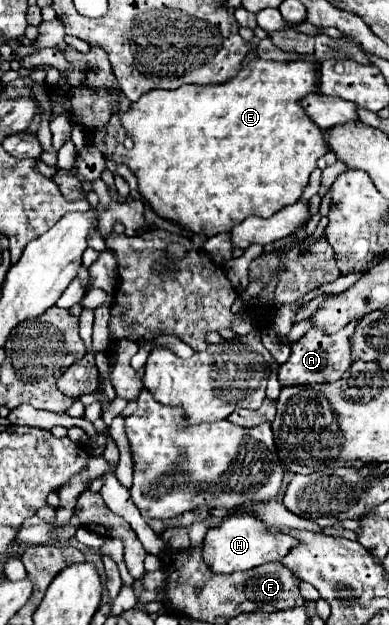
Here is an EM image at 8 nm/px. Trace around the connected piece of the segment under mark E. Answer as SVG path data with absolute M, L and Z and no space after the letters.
M301 54L293 62L273 62L273 60L255 58L247 66L243 66L235 78L231 78L223 84L207 84L207 86L185 84L177 90L151 90L151 92L143 94L143 98L139 102L131 104L127 112L113 114L111 120L101 130L97 130L93 134L93 138L85 137L84 140L86 143L93 143L93 146L97 146L101 150L101 154L113 158L117 164L127 164L133 170L133 174L139 180L139 192L145 196L145 200L151 204L151 208L161 218L173 220L173 222L189 228L191 232L203 232L205 230L207 236L215 236L219 232L229 232L233 226L241 224L251 214L269 218L275 212L279 212L283 206L289 206L291 202L295 202L303 194L307 180L309 180L309 174L317 168L317 160L321 156L325 156L329 150L323 132L313 122L307 122L307 114L301 106L303 96L317 92L319 82L315 82L315 78L319 78L319 62L315 60L315 56Z

